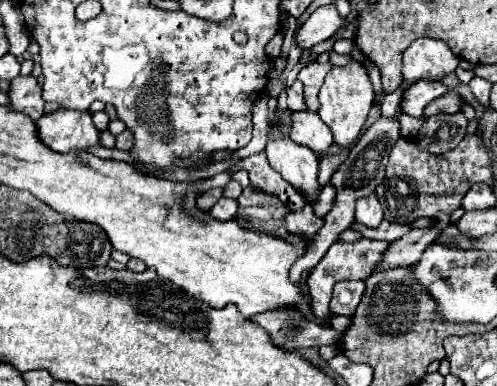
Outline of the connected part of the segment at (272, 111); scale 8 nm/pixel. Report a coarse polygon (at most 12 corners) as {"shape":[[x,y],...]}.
{"shape":[[268,100],[270,166],[318,196],[318,156],[290,140],[292,110]]}

